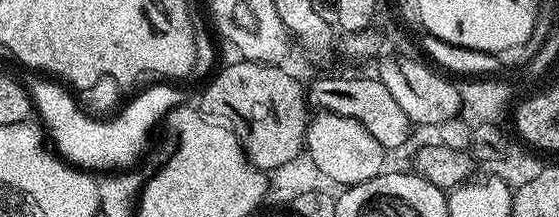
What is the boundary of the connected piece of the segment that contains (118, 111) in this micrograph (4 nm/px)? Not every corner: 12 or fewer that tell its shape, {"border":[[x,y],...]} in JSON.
{"border":[[42,75],[30,100],[53,148],[86,171],[139,160],[184,101],[154,79],[104,109]]}

